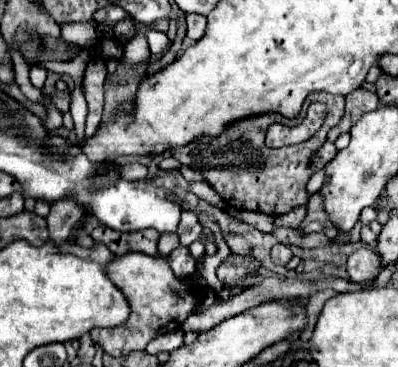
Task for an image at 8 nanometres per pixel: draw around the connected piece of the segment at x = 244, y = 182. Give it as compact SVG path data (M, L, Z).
M313 94L309 96L309 100L311 98L327 106L327 118L323 126L317 130L317 134L313 134L309 140L301 144L291 144L283 148L267 148L265 130L273 122L291 122L291 120L283 118L277 112L265 112L265 114L241 118L241 120L227 124L227 128L219 136L199 136L185 146L175 146L171 148L171 156L177 158L181 164L191 166L195 172L199 172L203 180L209 182L219 192L219 196L233 208L279 216L295 208L307 206L309 202L307 182L313 174L311 158L325 144L327 132L335 124L339 124L343 116L343 108L345 108L343 96Z

